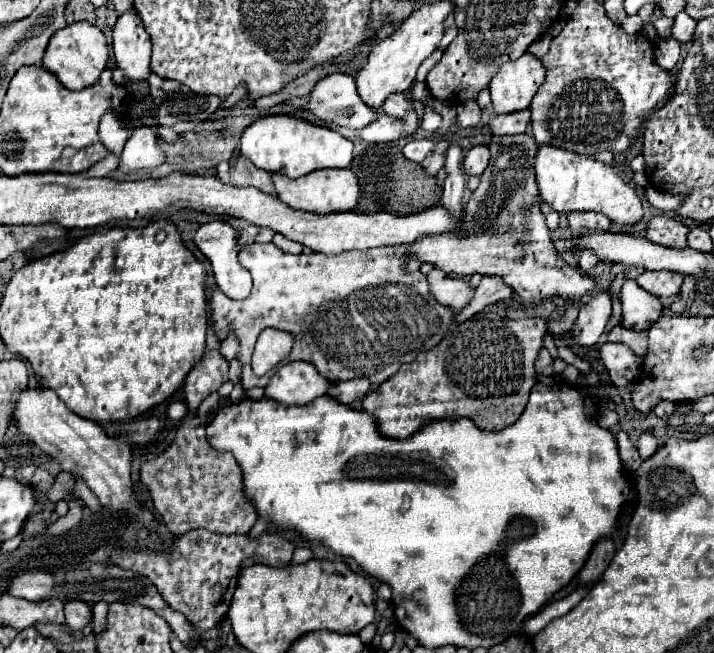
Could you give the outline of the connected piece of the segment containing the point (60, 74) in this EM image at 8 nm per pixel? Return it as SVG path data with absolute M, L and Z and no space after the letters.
M79 21L59 29L49 39L49 45L43 55L43 67L49 69L67 89L79 91L83 87L97 83L101 71L107 65L107 59L109 59L109 45L103 31L95 25L89 25L87 21Z

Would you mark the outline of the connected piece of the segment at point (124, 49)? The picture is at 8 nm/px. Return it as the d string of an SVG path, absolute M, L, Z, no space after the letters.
M131 9L113 27L113 53L117 67L129 81L143 81L151 71L151 41L141 19Z

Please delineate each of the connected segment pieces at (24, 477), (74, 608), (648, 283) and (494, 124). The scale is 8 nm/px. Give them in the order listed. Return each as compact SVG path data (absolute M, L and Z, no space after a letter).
M34 464L17 468L16 479L19 483L29 485L37 466Z
M67 601L65 603L65 623L73 631L81 631L91 623L91 607L85 601Z
M645 271L637 277L637 283L655 297L673 297L679 293L683 275L673 271Z
M523 109L521 113L497 115L489 125L483 125L483 127L493 135L519 135L519 133L525 133L529 121L531 121L531 111Z

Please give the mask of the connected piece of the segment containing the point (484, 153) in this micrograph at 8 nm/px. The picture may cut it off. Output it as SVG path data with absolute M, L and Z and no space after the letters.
M475 145L465 155L465 173L481 175L489 163L489 149L485 145Z

